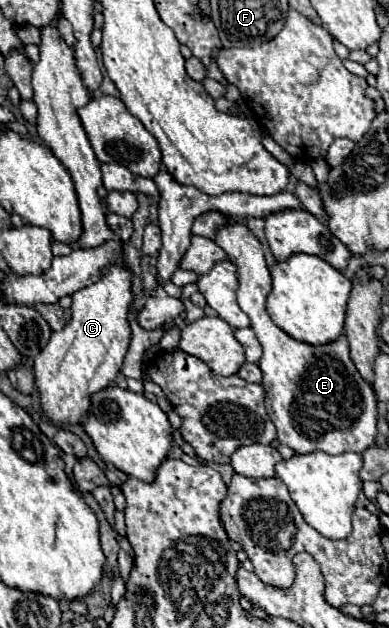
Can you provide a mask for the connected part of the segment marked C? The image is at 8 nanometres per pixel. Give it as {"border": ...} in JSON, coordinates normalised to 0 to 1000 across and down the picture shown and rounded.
{"border":[[[311,409],[311,419],[296,419],[285,432],[234,457],[188,467],[188,505],[177,518],[136,530],[116,556],[85,575],[105,648],[131,670],[208,670],[234,642],[234,632],[270,619],[301,600],[316,581],[337,537],[326,495],[342,473],[337,432],[321,428],[316,416],[321,412]]]}

